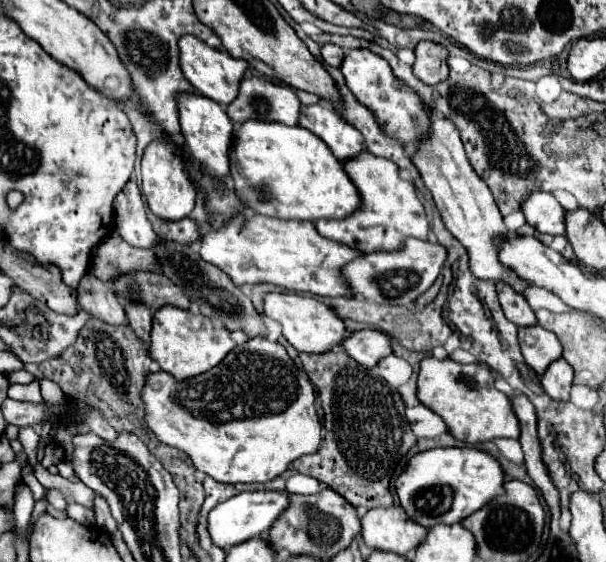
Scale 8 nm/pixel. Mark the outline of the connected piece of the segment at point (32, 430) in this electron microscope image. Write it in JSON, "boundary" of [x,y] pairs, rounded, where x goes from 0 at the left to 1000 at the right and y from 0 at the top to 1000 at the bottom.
{"boundary":[[[45,758],[45,762],[31,762],[31,786],[38,790],[38,797],[45,801],[48,811],[48,826],[61,826],[61,786],[64,786],[64,765],[58,758]]]}

